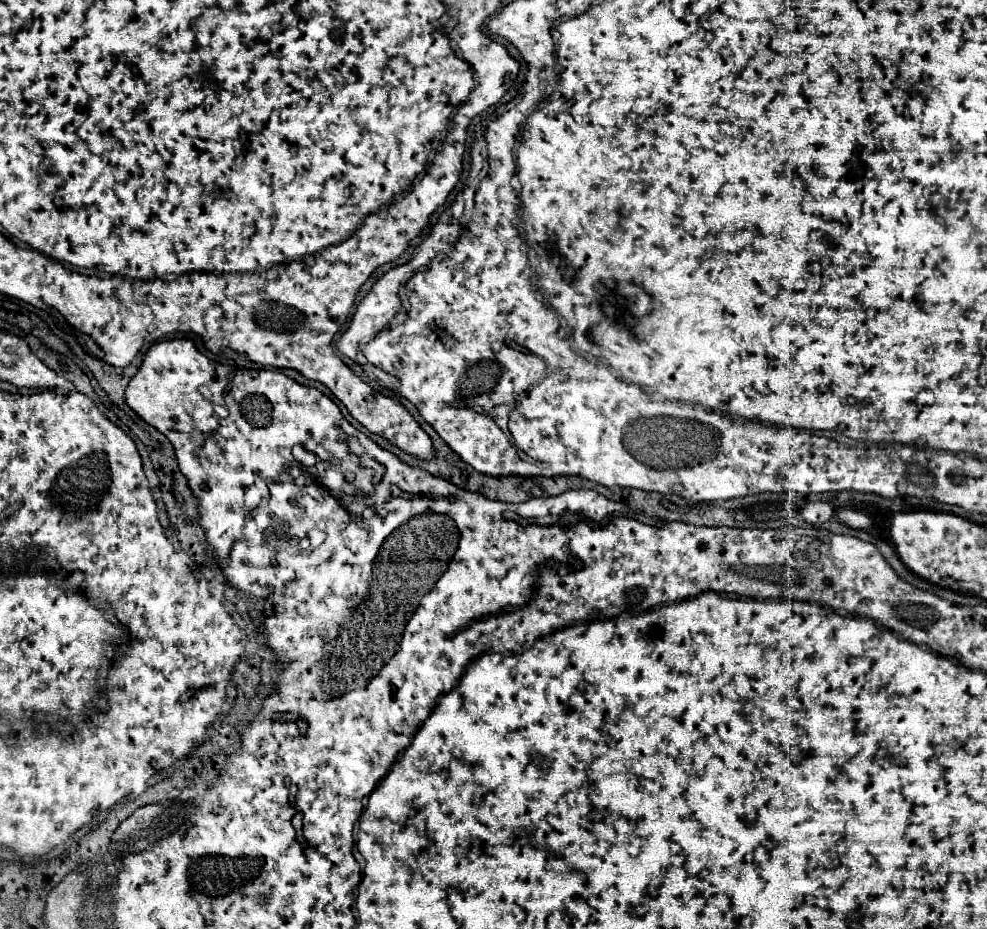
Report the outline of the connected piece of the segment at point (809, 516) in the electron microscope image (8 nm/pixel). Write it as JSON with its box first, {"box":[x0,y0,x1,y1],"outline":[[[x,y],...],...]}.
{"box":[802,502,834,524],"outline":[[[810,502],[802,510],[802,518],[810,524],[822,524],[828,522],[834,516],[834,508],[828,502]]]}

